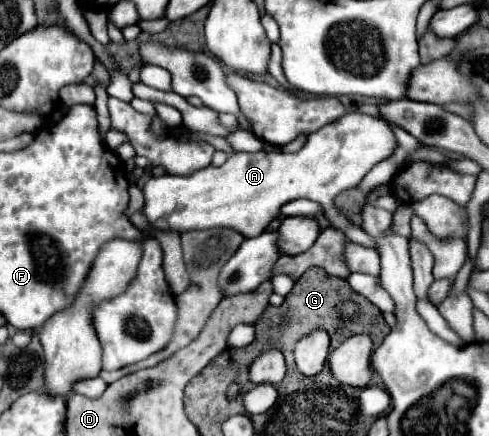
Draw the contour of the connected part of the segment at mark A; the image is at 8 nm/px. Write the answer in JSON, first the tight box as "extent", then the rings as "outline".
{"extent":[143,113,397,249],"outline":[[[347,113],[341,119],[321,127],[319,131],[311,133],[307,137],[307,143],[303,145],[301,151],[287,155],[287,153],[235,153],[231,155],[221,167],[205,167],[193,175],[187,177],[177,177],[177,175],[161,175],[161,177],[151,177],[145,187],[145,207],[143,207],[143,215],[145,221],[149,223],[149,227],[153,231],[193,231],[193,229],[213,229],[213,227],[233,227],[235,231],[239,231],[245,237],[257,237],[261,235],[271,219],[275,219],[279,215],[279,209],[295,199],[311,199],[321,203],[321,207],[327,213],[327,219],[341,229],[349,241],[377,249],[377,243],[373,237],[367,237],[367,233],[363,233],[357,227],[347,227],[347,221],[339,217],[337,209],[331,209],[333,199],[351,187],[357,187],[361,183],[361,179],[371,171],[373,165],[377,165],[379,161],[387,159],[397,147],[397,139],[395,133],[391,129],[389,123],[385,123],[379,117],[371,117],[371,115],[357,115],[357,113]]]}

